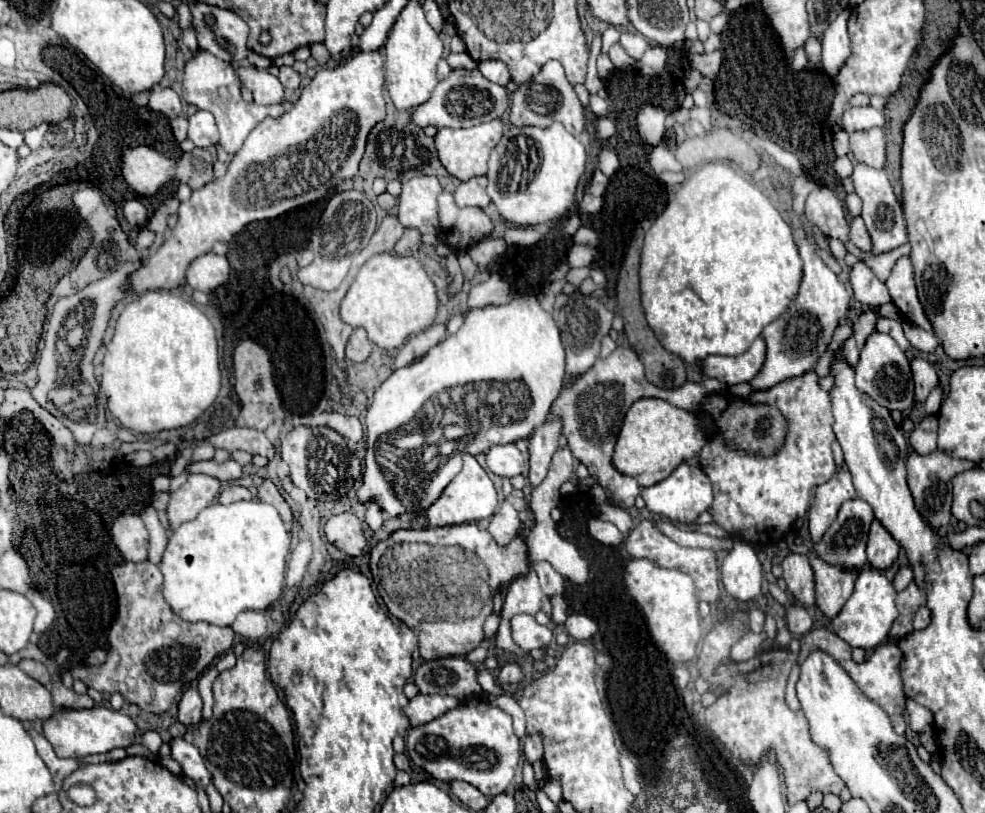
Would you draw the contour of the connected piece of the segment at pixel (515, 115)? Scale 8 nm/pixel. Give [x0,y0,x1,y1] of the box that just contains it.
[509,60,585,136]

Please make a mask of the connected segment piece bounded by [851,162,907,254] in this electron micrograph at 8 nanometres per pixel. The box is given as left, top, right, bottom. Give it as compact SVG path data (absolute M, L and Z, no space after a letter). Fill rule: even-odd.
M855 162L851 178L853 178L853 184L855 184L857 196L863 200L861 218L865 220L869 236L873 240L873 254L889 252L889 250L899 248L901 244L905 244L907 242L907 232L905 232L903 208L901 208L901 202L897 200L897 196L893 192L893 186L891 186L891 182L887 178L887 172L869 168L867 164L861 164L861 162Z

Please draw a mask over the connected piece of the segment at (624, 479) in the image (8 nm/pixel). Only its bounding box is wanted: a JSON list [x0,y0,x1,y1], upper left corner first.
[551,346,707,508]

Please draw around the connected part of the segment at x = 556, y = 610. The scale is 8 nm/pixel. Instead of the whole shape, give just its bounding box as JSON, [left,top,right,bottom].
[551,596,567,624]

